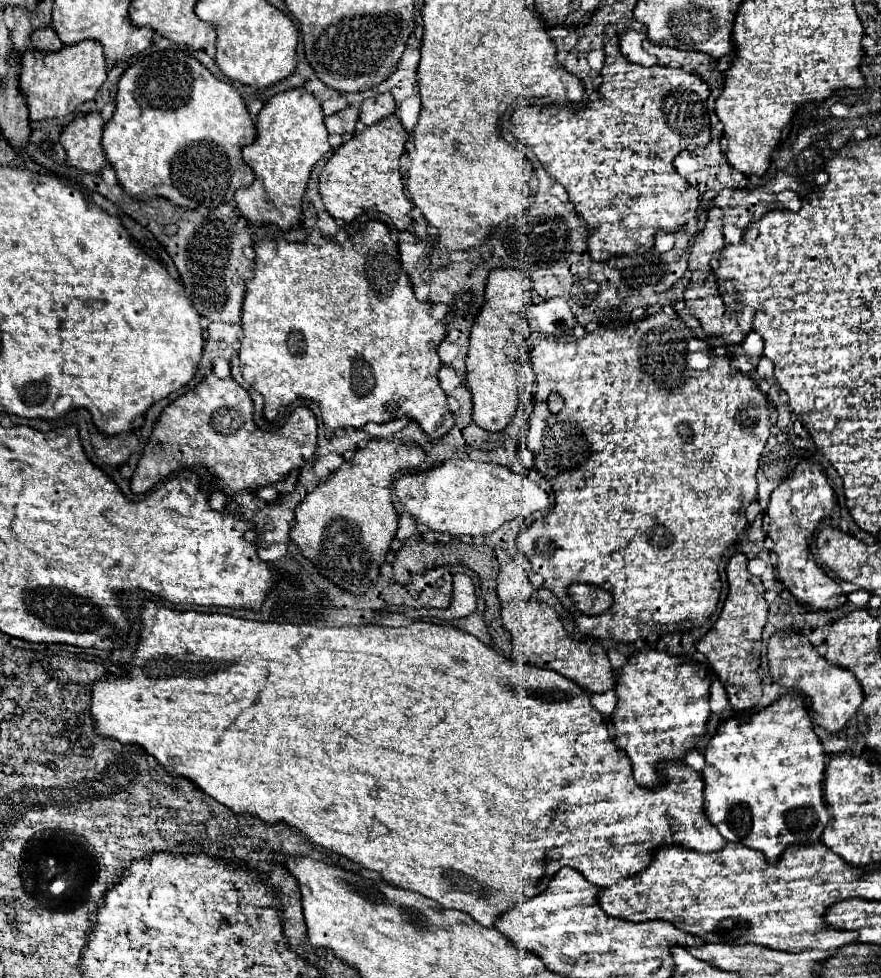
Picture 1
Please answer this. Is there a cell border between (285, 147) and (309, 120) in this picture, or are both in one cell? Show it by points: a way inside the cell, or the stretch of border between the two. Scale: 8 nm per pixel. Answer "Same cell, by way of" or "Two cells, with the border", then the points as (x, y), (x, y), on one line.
Same cell, by way of (303, 148), (309, 121)

